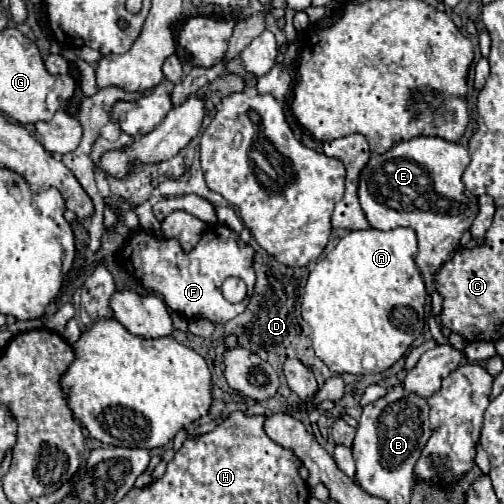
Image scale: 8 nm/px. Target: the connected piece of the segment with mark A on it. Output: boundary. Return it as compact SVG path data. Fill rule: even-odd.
M395 227L391 231L367 229L349 231L337 247L315 263L309 273L303 295L303 319L313 329L315 355L333 373L371 375L389 369L397 363L411 343L419 337L425 323L425 281L415 265L417 239L409 227Z

